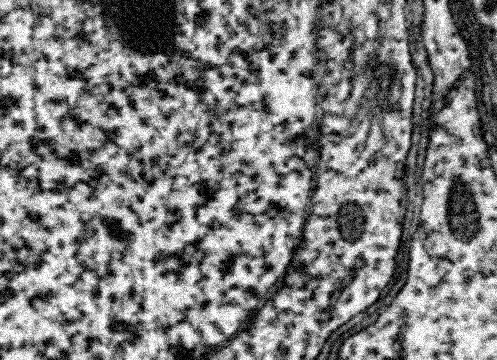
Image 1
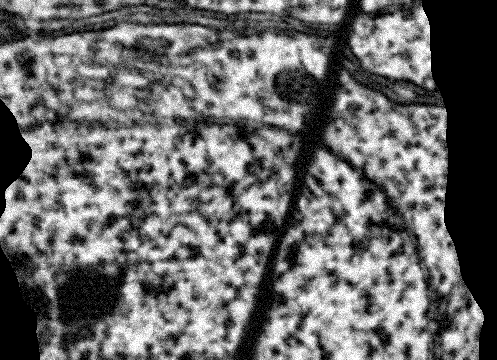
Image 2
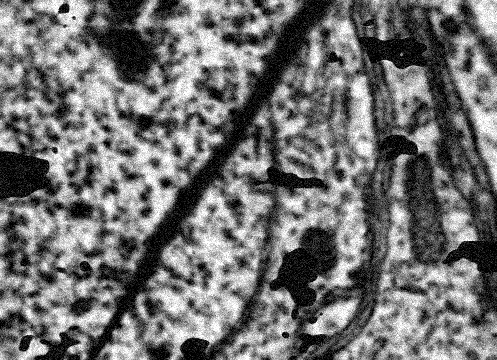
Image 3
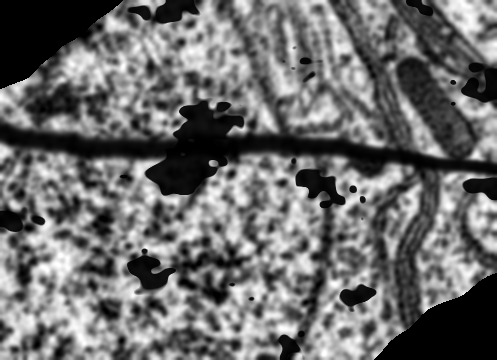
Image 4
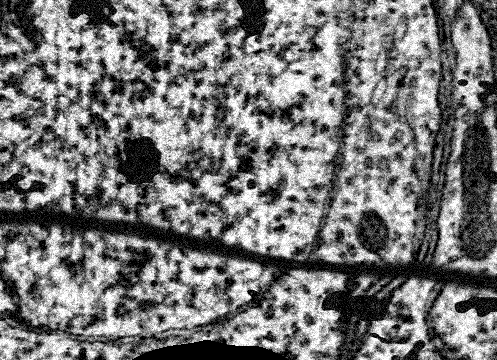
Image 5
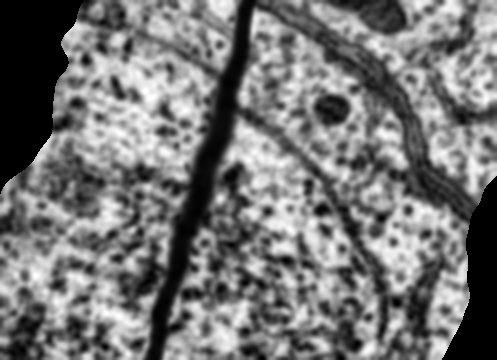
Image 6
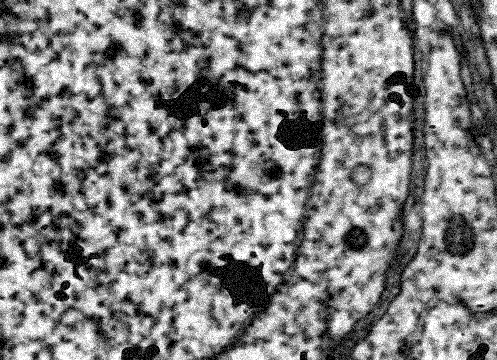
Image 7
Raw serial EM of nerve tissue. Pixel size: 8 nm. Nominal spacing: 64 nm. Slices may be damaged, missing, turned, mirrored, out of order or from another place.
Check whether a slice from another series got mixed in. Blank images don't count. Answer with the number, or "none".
none

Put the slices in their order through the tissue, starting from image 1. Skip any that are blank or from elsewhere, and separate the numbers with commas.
1, 2, 3, 4, 5, 6, 7

